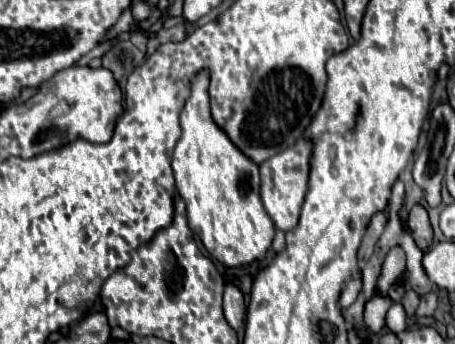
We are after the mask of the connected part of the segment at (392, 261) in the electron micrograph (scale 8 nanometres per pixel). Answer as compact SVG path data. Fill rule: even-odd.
M395 246L395 248L389 250L389 254L387 254L385 262L383 262L383 270L381 270L379 278L377 278L377 292L379 292L379 296L387 296L389 286L403 272L405 272L405 252L399 246Z

